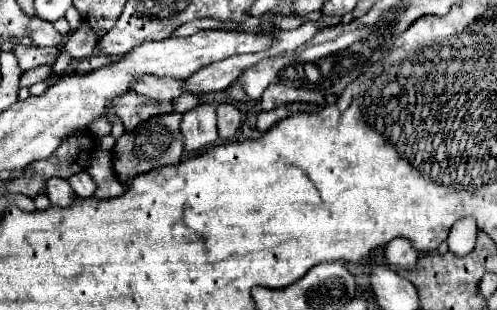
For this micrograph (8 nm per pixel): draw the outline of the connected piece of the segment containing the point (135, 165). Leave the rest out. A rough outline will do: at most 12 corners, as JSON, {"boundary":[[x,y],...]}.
{"boundary":[[181,114],[155,116],[113,146],[115,176],[173,166],[183,156]]}

